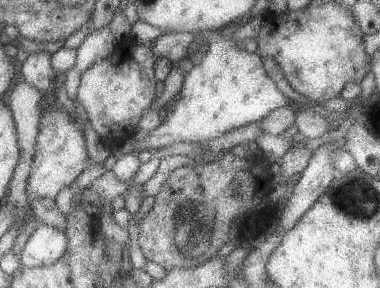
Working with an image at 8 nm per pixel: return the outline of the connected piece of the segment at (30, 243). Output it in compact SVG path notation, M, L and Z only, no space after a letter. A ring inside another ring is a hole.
M40 223L29 237L20 260L29 268L53 266L64 257L69 245L67 232L53 223Z

